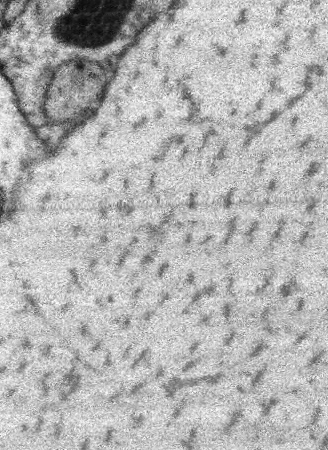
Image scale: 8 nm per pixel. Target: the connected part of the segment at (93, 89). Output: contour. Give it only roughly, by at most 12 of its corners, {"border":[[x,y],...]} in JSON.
{"border":[[97,61],[55,70],[45,103],[50,123],[78,123],[108,84]]}

